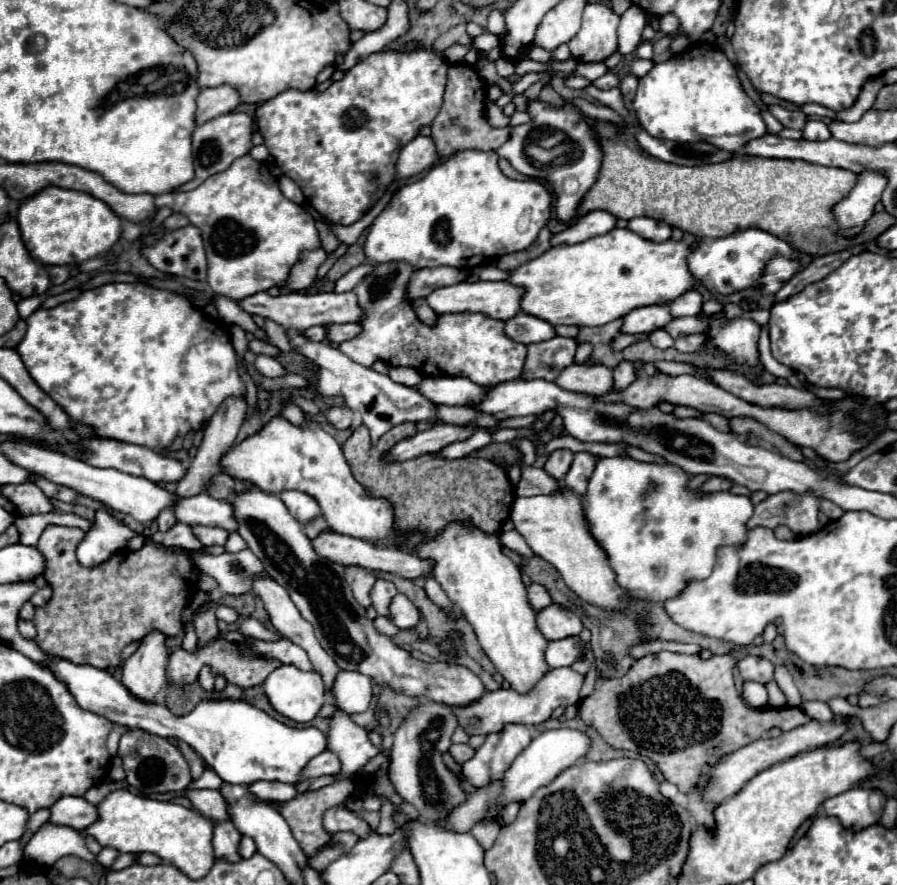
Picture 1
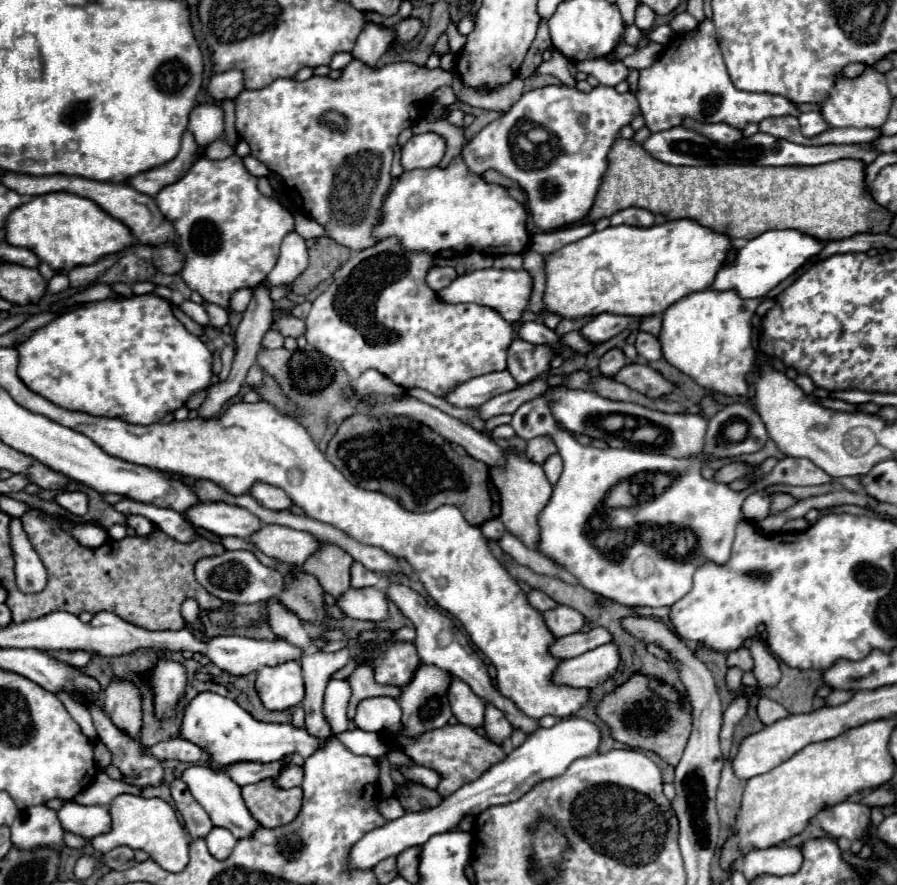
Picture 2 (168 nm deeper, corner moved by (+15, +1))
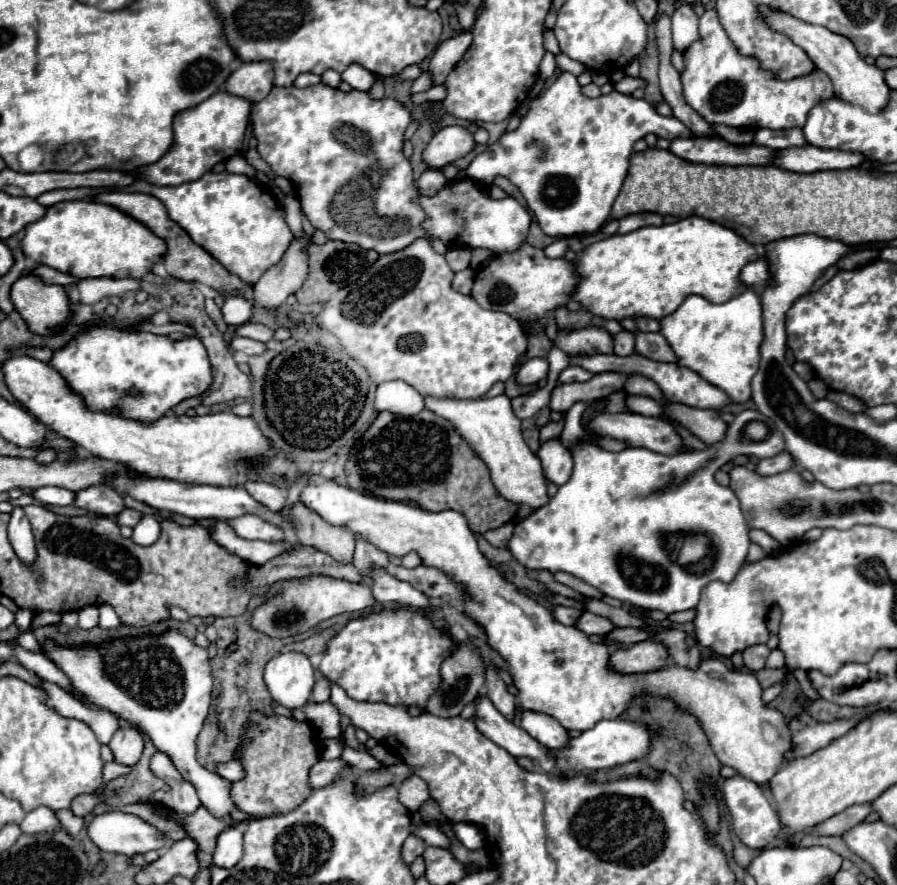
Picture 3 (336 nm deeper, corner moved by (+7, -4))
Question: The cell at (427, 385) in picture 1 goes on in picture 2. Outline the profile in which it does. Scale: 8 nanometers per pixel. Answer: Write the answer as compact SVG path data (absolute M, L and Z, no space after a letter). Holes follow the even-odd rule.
M504 369L504 371L488 373L488 375L482 375L482 377L476 377L476 379L470 379L466 383L458 385L446 397L446 401L456 407L480 407L480 405L484 405L484 401L488 401L500 393L512 391L516 387L518 387L518 383L510 375L510 371Z

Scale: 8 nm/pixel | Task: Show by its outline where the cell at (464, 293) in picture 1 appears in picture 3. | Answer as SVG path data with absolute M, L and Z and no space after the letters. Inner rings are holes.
M524 244L518 252L500 254L492 260L488 268L482 268L476 274L470 296L486 310L500 310L516 318L524 332L530 332L530 326L542 320L548 312L564 306L568 302L568 290L576 282L576 268L564 258L550 260L542 250Z

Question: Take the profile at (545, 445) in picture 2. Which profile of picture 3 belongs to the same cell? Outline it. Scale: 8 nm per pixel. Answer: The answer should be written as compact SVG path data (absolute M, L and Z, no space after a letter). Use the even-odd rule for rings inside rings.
M548 422L546 426L540 428L540 442L548 442L548 440L554 440L554 438L560 438L562 434L562 428L564 428L564 422Z

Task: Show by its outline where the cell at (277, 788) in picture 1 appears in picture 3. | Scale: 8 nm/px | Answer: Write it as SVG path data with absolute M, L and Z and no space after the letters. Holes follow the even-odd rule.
M318 760L312 768L310 768L310 776L308 776L308 786L310 788L320 788L326 786L328 782L332 782L332 778L336 778L336 774L340 772L340 766L344 766L344 760Z

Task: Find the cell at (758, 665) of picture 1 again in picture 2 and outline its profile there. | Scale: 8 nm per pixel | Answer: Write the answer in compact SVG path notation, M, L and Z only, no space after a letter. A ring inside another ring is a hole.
M740 647L740 649L734 649L728 653L728 667L732 667L732 665L740 667L742 671L752 671L754 663L752 663L748 647Z

